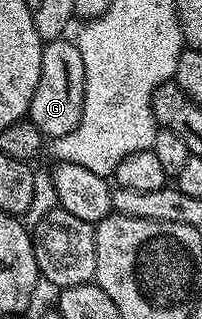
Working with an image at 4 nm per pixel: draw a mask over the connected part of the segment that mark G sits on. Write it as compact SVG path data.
M70 38L53 39L43 44L41 77L31 98L27 115L48 140L54 141L73 133L81 121L85 101L85 61L81 61L78 42Z

